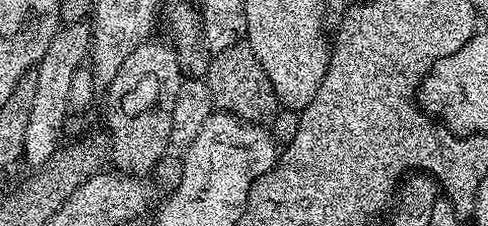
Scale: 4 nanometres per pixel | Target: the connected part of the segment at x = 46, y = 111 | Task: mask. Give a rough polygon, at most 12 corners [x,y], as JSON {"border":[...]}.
{"border":[[87,21],[61,25],[34,68],[23,161],[61,149],[70,80],[92,45]]}

